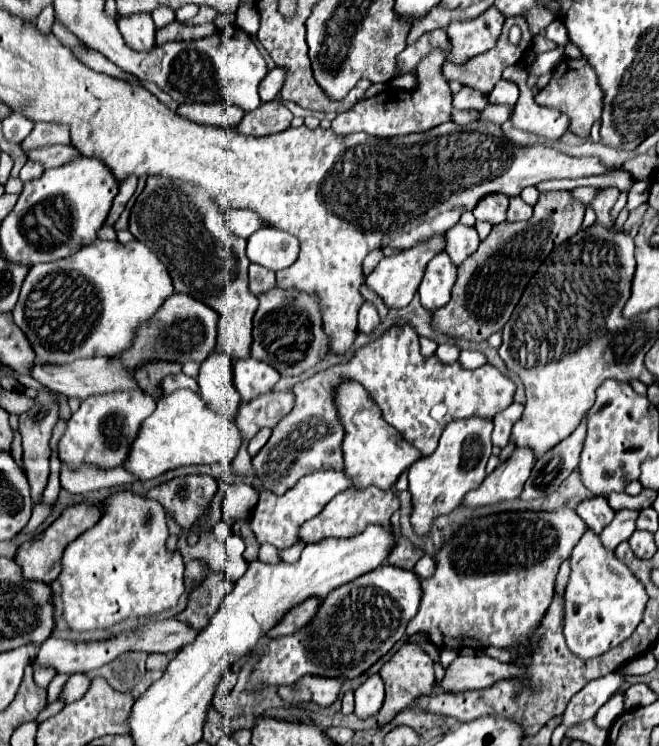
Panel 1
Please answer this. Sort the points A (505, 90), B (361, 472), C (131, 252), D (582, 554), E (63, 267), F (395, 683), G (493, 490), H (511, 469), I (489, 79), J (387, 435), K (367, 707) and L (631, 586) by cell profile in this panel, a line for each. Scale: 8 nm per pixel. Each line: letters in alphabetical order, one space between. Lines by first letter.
A
B J
C E
D L
F
G H
I
K

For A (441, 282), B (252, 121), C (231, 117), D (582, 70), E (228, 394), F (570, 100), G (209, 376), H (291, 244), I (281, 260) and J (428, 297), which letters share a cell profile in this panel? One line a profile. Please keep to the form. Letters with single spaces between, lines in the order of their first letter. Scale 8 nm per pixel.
A J
B
C
D F
E G
H I

